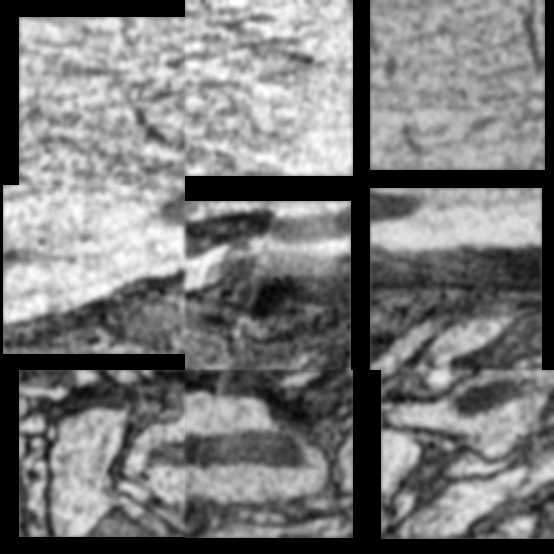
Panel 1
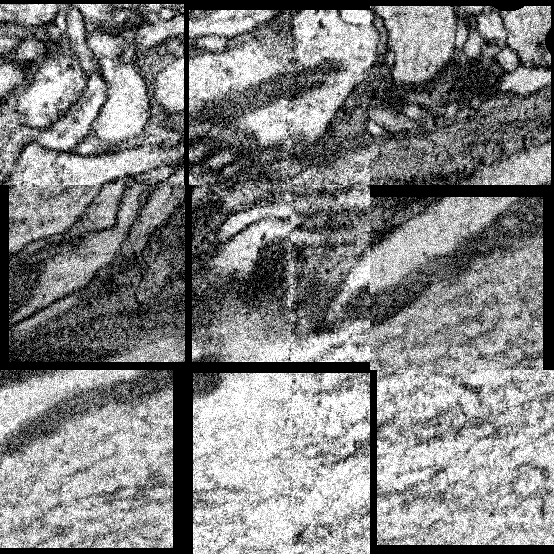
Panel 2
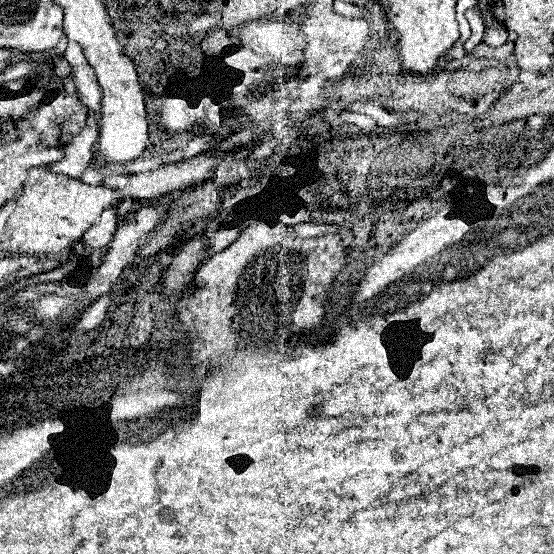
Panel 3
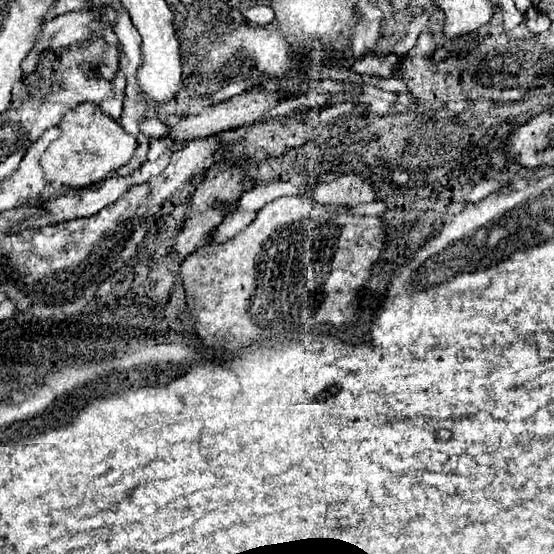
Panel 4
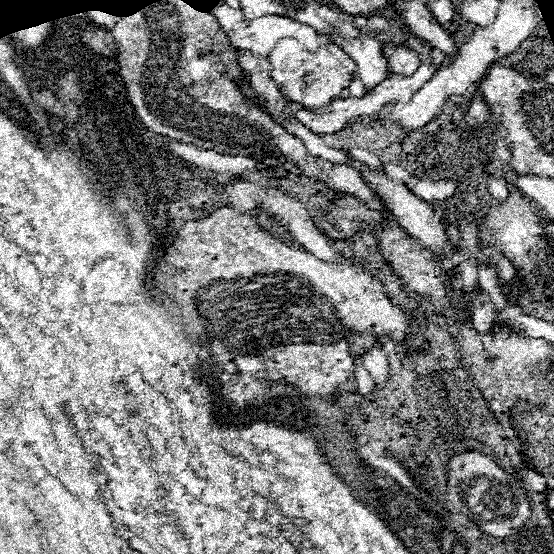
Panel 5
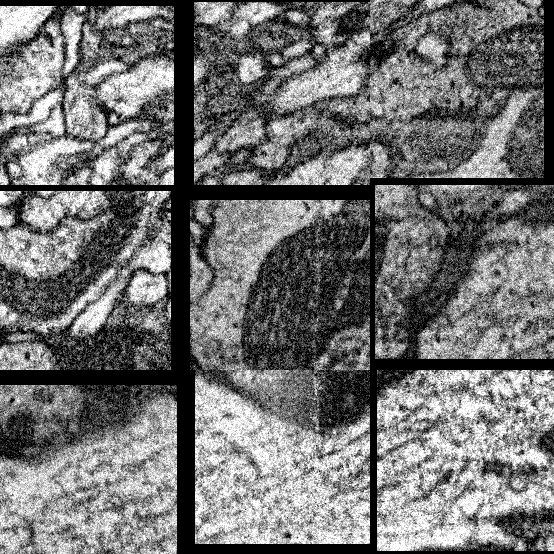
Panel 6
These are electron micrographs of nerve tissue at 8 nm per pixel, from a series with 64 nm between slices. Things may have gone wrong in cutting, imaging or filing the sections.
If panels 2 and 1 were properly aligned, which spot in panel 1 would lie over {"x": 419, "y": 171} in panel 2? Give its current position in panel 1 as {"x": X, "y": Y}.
{"x": 109, "y": 327}

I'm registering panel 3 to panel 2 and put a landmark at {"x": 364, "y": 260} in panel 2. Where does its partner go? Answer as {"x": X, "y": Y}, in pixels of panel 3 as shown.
{"x": 356, "y": 272}

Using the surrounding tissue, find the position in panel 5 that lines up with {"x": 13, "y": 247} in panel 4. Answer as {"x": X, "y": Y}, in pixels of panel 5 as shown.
{"x": 188, "y": 42}

